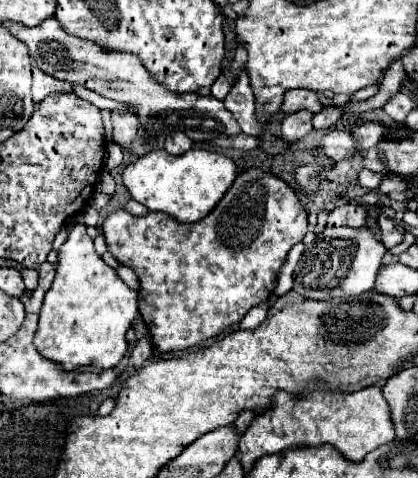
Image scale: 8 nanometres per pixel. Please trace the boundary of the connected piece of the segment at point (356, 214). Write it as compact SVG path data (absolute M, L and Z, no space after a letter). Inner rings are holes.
M345 203L335 207L329 217L327 217L327 225L329 227L341 227L341 225L349 225L349 227L363 227L365 225L365 207L357 205L357 203Z

